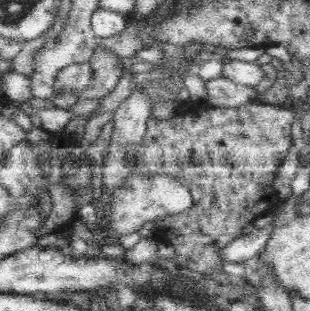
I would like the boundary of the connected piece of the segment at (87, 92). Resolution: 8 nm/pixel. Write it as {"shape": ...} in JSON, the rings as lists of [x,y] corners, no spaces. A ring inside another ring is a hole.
{"shape":[[[98,45],[89,61],[93,72],[90,84],[79,93],[79,100],[96,100],[108,96],[123,74],[124,64],[121,64],[121,60],[118,55],[112,55]]]}

